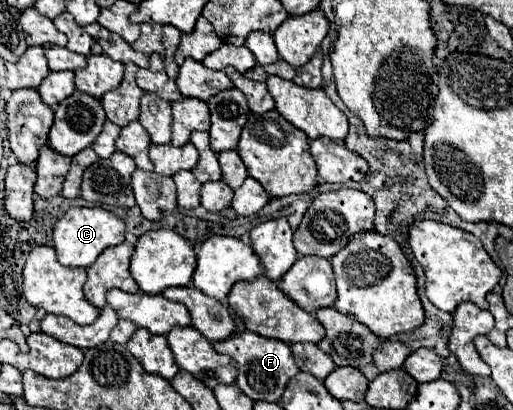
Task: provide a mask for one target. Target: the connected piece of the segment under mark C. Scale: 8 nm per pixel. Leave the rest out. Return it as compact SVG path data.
M71 208L63 218L55 222L53 228L53 248L57 260L69 268L87 268L97 260L97 256L125 240L125 222L113 216L105 208Z

